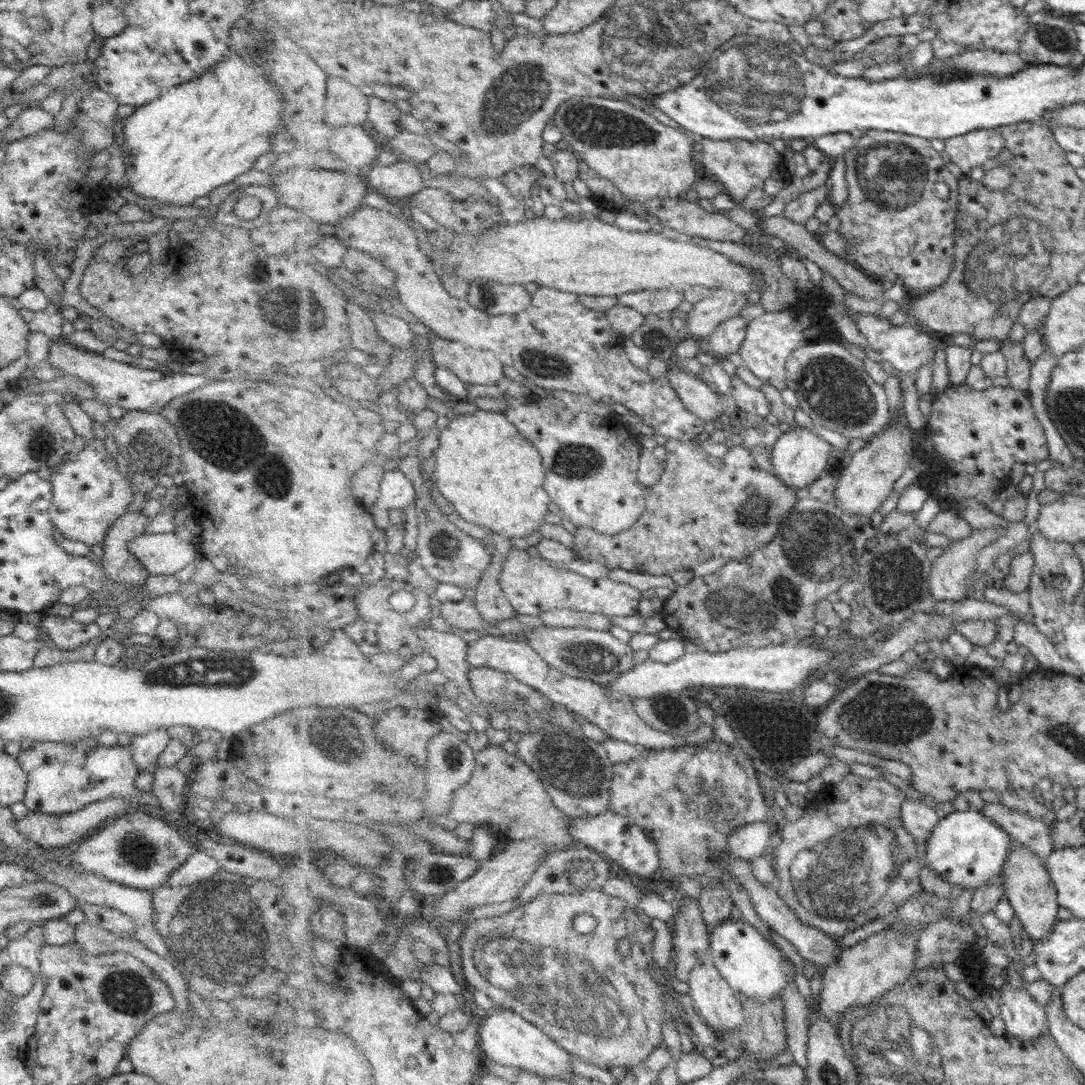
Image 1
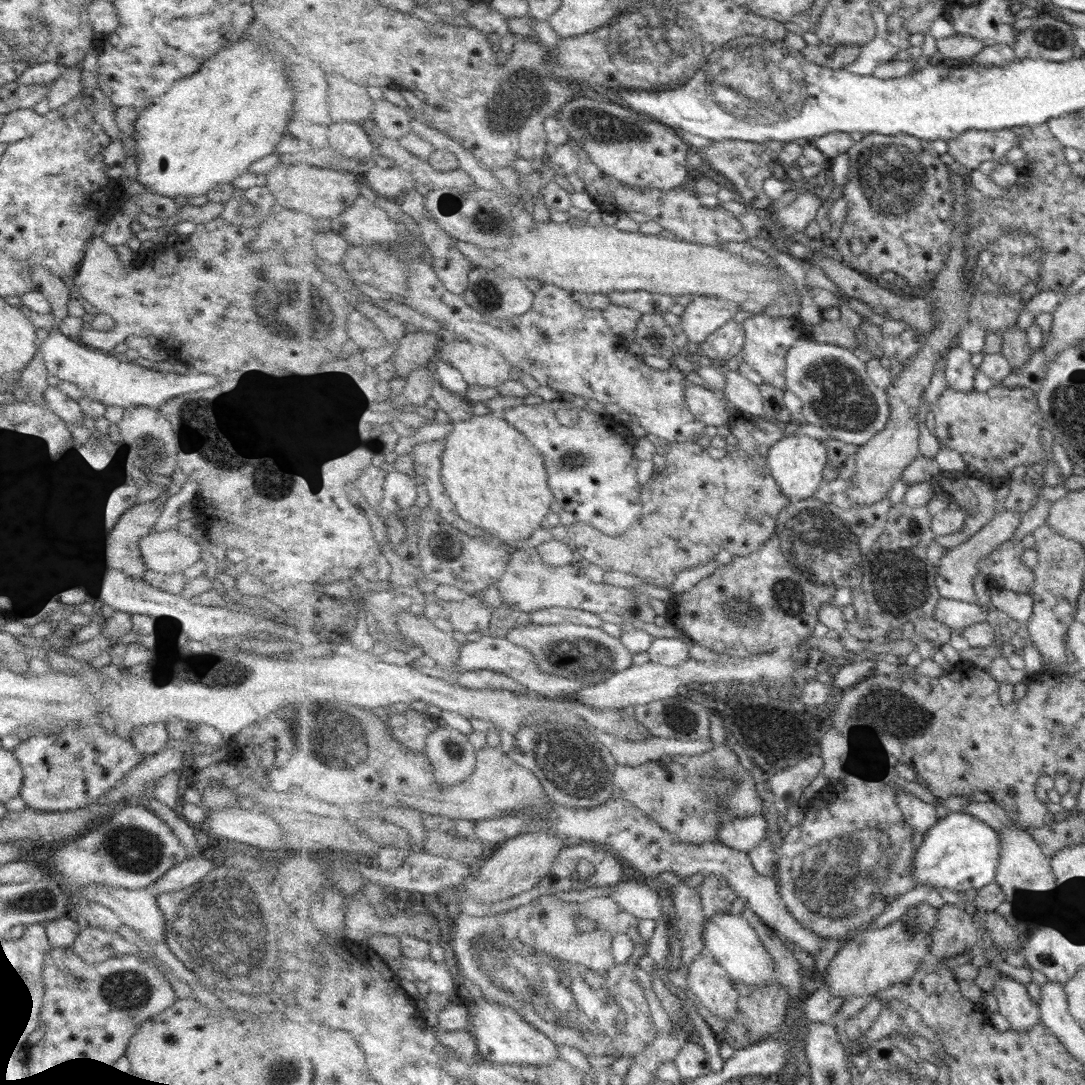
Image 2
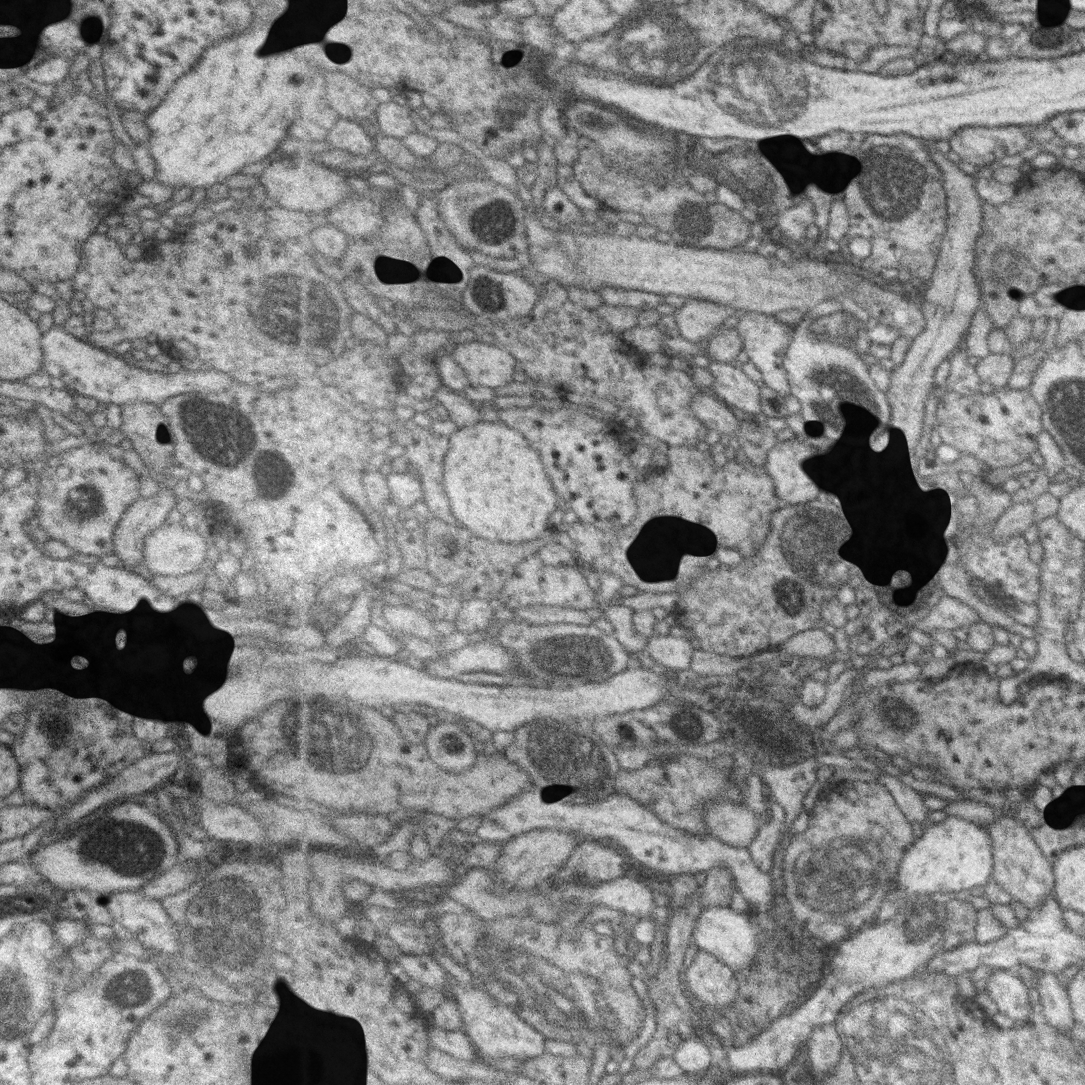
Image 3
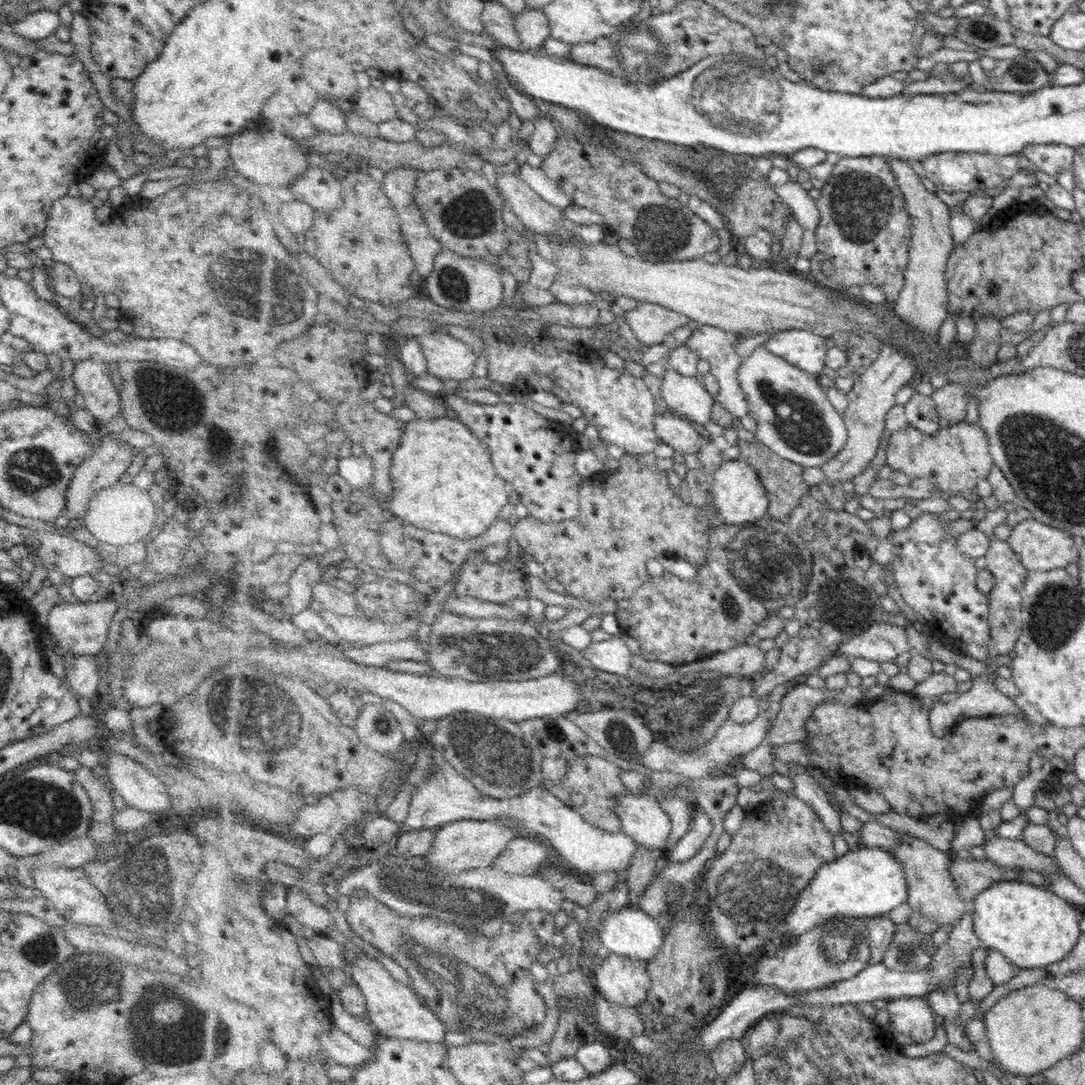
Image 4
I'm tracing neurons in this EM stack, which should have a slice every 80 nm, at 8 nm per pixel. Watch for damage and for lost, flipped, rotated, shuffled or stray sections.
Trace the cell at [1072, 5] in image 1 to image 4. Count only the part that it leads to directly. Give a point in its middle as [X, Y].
[1076, 32]

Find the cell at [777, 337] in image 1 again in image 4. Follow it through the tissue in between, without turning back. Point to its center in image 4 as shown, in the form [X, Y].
[717, 346]

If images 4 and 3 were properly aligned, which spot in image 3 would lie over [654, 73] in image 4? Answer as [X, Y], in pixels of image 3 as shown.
[675, 67]

